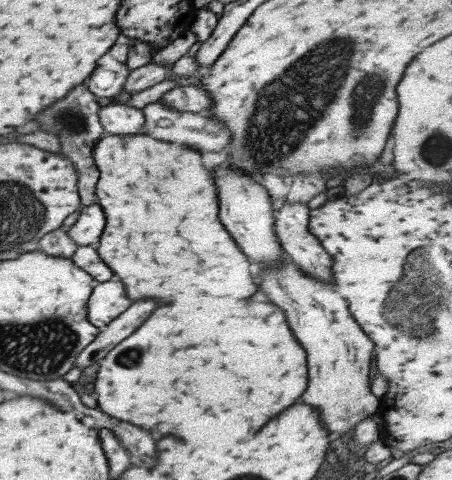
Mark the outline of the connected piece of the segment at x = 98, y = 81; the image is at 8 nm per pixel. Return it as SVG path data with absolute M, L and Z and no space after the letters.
M110 60L106 66L96 66L96 70L90 74L90 92L98 98L123 97L124 83L130 75L131 69L127 63Z

